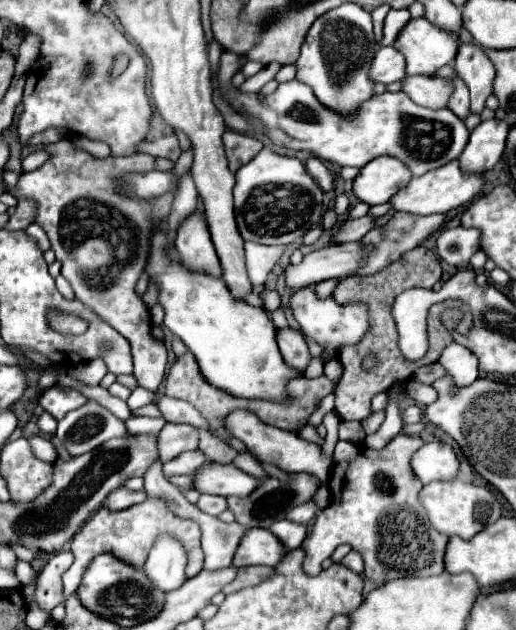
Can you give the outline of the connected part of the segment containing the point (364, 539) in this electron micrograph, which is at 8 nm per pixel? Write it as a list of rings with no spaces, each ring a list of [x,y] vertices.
[[[396,435],[384,449],[376,451],[370,447],[360,447],[354,453],[354,443],[350,441],[338,441],[336,451],[334,451],[334,469],[330,473],[330,493],[332,501],[326,509],[318,513],[314,519],[306,541],[302,543],[302,549],[306,551],[304,557],[304,573],[316,575],[320,571],[320,563],[328,559],[334,551],[334,545],[350,545],[354,551],[358,551],[364,559],[366,571],[364,575],[376,581],[378,585],[394,579],[394,577],[430,577],[430,575],[440,575],[444,571],[444,549],[448,537],[438,533],[428,517],[422,505],[418,503],[418,491],[422,489],[422,483],[410,469],[410,457],[418,447],[422,447],[424,441],[420,437],[412,435]]]

